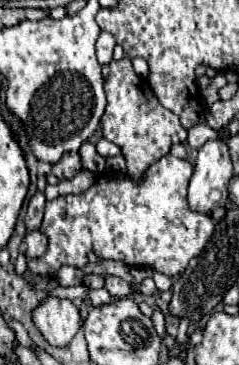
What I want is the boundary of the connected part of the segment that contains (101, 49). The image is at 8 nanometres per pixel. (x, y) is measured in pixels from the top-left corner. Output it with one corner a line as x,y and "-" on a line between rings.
101,32
99,40
97,40
97,60
99,60
99,64
109,64
111,62
115,44
117,44
117,40
115,40
113,34

